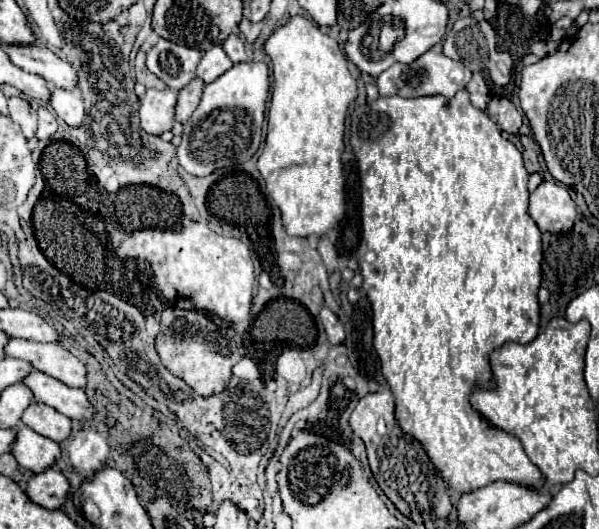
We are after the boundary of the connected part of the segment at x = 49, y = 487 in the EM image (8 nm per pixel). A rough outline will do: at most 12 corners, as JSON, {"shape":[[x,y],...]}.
{"shape":[[54,467],[28,479],[26,495],[46,509],[66,499],[68,479]]}

